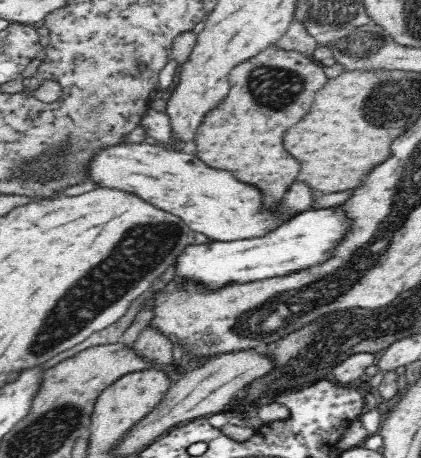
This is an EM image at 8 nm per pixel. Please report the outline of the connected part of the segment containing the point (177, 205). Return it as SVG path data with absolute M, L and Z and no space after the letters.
M146 142L122 144L102 149L92 161L92 179L106 187L126 190L158 209L180 217L192 231L204 233L214 241L238 241L264 237L292 217L314 207L314 191L304 181L294 181L288 193L270 207L264 207L264 193L256 185L242 183L232 173L212 169L186 151L163 149Z

